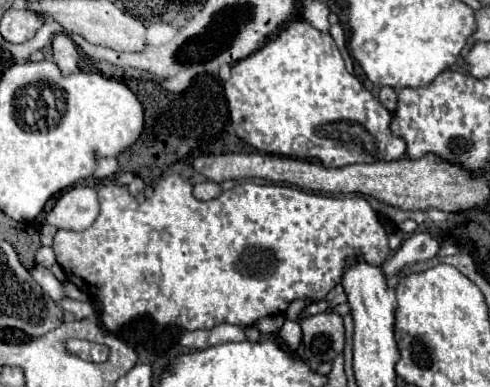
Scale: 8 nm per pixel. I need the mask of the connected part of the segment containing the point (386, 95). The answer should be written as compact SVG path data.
M383 87L379 91L379 101L383 103L383 107L387 107L387 111L393 113L395 107L397 107L397 93L391 87Z

